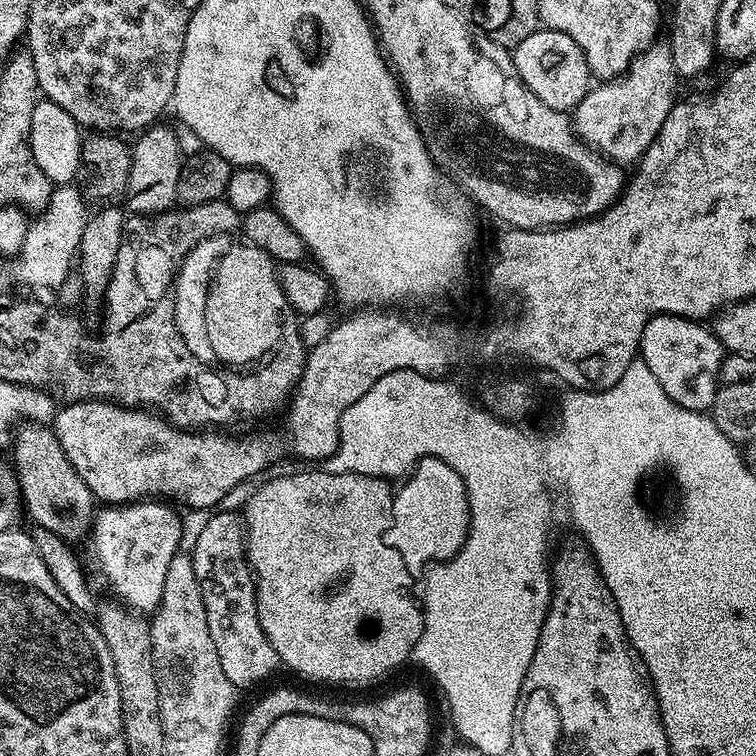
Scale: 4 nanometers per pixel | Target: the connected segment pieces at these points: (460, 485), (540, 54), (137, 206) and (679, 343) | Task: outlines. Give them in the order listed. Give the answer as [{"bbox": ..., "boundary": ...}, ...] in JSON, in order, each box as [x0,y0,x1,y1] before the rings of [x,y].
[{"bbox":[383,456,469,576],"boundary":[[[424,456],[418,460],[411,474],[402,482],[400,488],[393,493],[391,523],[383,542],[391,549],[398,550],[406,563],[406,568],[413,576],[421,575],[430,565],[440,563],[453,557],[465,544],[469,530],[469,500],[465,483],[461,475],[444,459]]]},{"bbox":[512,27,594,112],"boundary":[[[541,27],[527,36],[512,52],[512,61],[525,86],[538,98],[542,98],[546,106],[559,112],[575,109],[594,80],[586,62],[586,54],[580,49],[578,42],[570,34],[555,32],[553,28]]]},{"bbox":[126,122,182,214],"boundary":[[[157,122],[151,128],[145,128],[135,137],[136,145],[131,145],[132,165],[129,168],[129,180],[126,189],[126,199],[128,198],[127,211],[132,214],[151,214],[154,212],[169,211],[177,203],[176,191],[178,190],[178,180],[182,165],[182,155],[180,156],[180,140],[176,137],[176,132],[172,128],[167,128],[164,122]]]},{"bbox":[639,316,726,412],"boundary":[[[652,316],[644,328],[640,339],[639,355],[650,366],[650,374],[658,378],[662,390],[678,406],[682,406],[691,412],[708,412],[711,409],[717,388],[721,387],[720,367],[726,355],[726,349],[720,344],[715,331],[711,327],[695,320],[688,320],[685,316]]]}]

